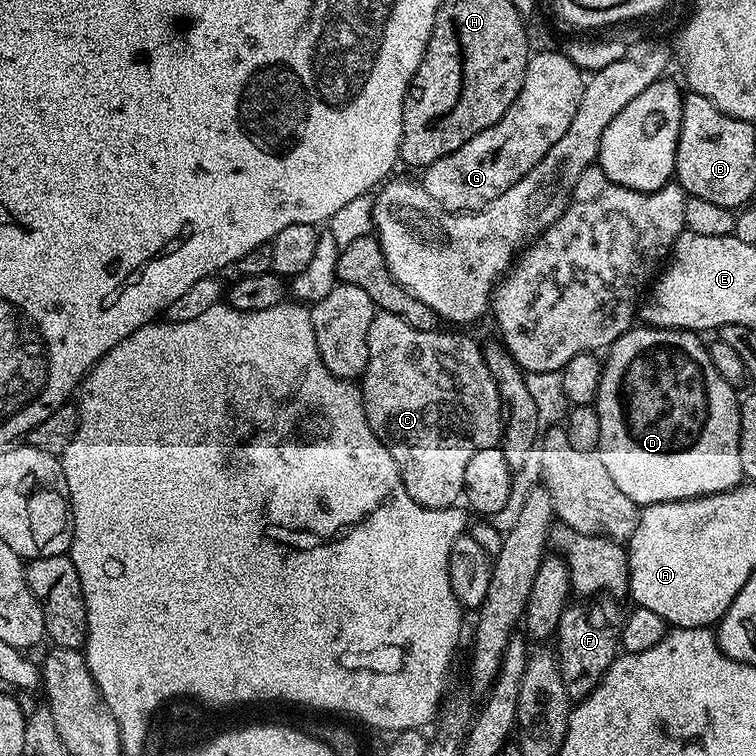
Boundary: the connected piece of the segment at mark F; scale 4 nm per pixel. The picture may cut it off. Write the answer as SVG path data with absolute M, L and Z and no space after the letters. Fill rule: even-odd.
M597 594L569 603L562 614L560 625L554 633L557 639L554 651L560 661L562 682L573 701L583 700L596 689L621 651L620 627L624 624L626 612L620 609L620 603L619 599L607 594Z

